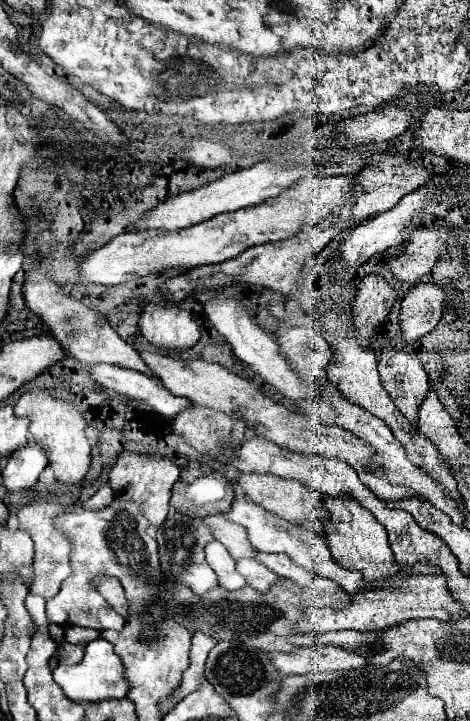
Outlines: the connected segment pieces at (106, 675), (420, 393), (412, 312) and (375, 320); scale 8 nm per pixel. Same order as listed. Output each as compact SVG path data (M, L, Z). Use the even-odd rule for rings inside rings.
M95 639L87 643L85 655L79 663L75 665L59 663L53 669L53 679L63 689L63 693L75 703L99 703L105 699L123 699L127 695L127 683L123 679L121 669L123 665L121 665L121 659L115 655L113 645L107 643L105 639Z
M391 339L381 349L379 359L379 375L383 387L393 395L399 411L413 423L417 423L417 405L429 391L427 373L417 357L411 353L397 349Z
M435 283L415 285L401 303L401 329L405 341L413 343L425 333L433 331L443 315L445 293Z
M365 275L357 291L357 333L369 335L369 331L387 317L387 311L395 305L397 297L399 291L395 291L389 281L381 279L381 275Z

